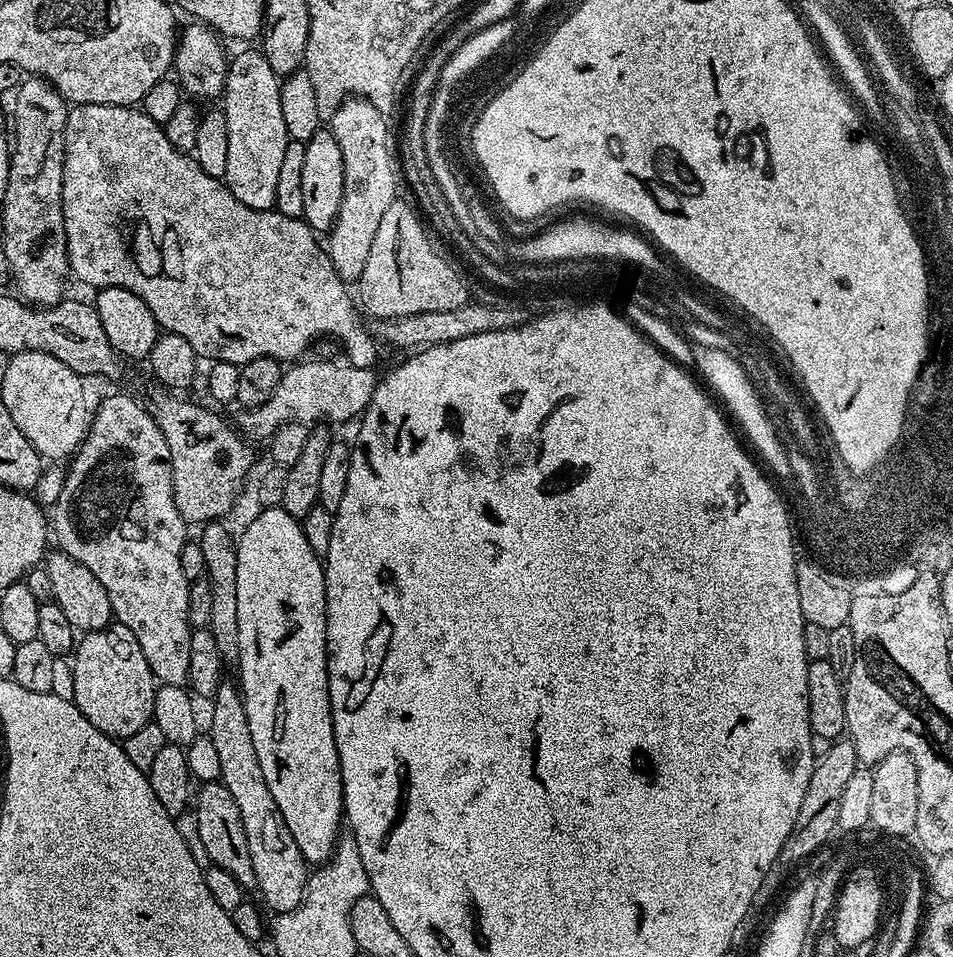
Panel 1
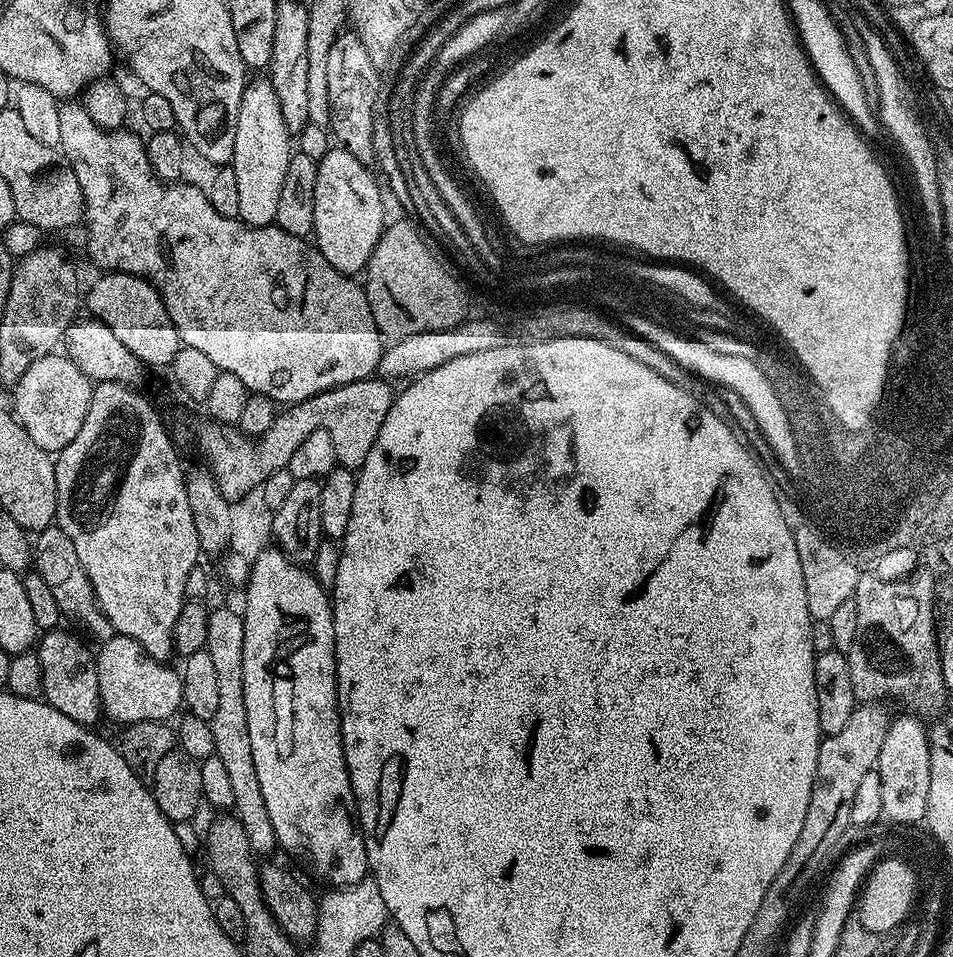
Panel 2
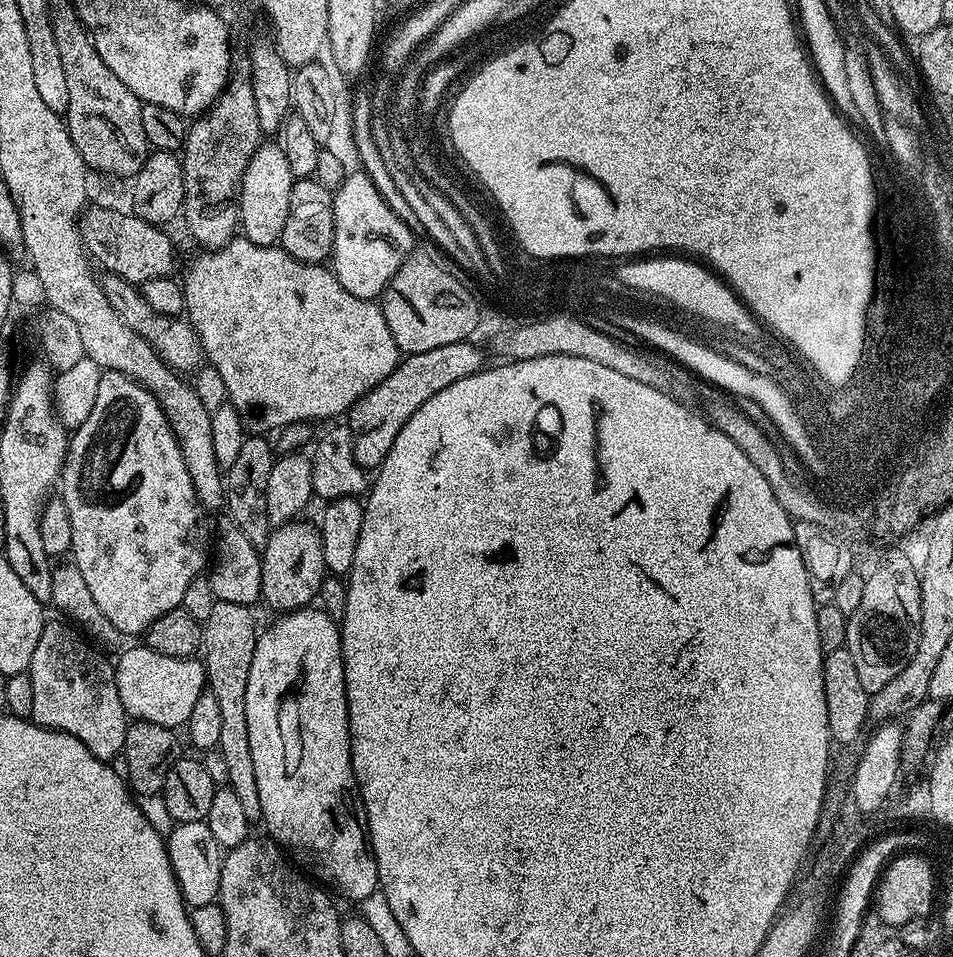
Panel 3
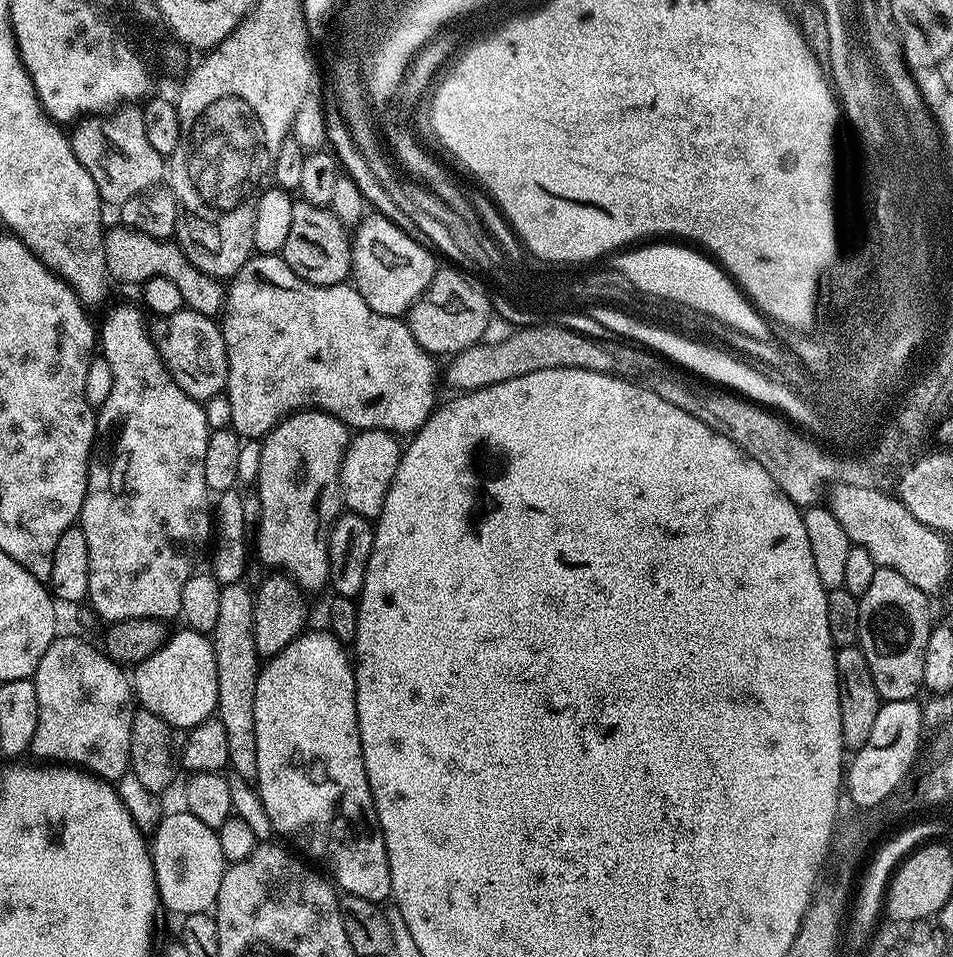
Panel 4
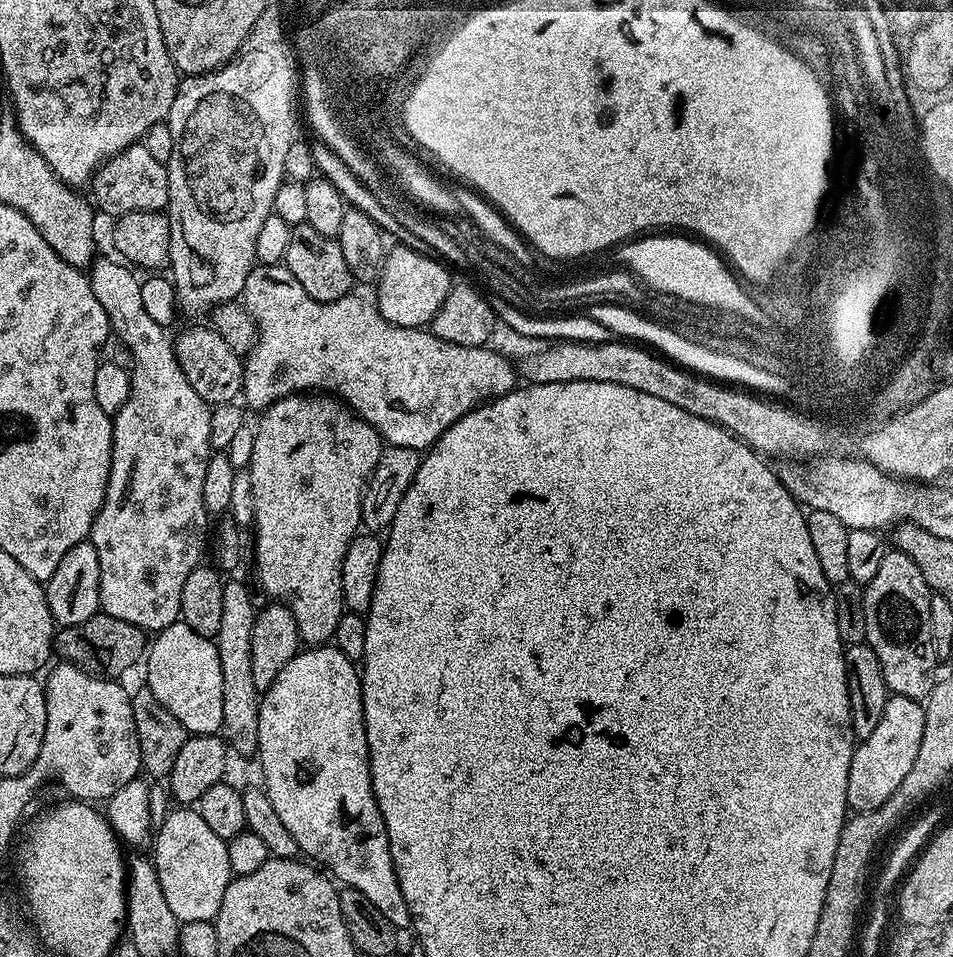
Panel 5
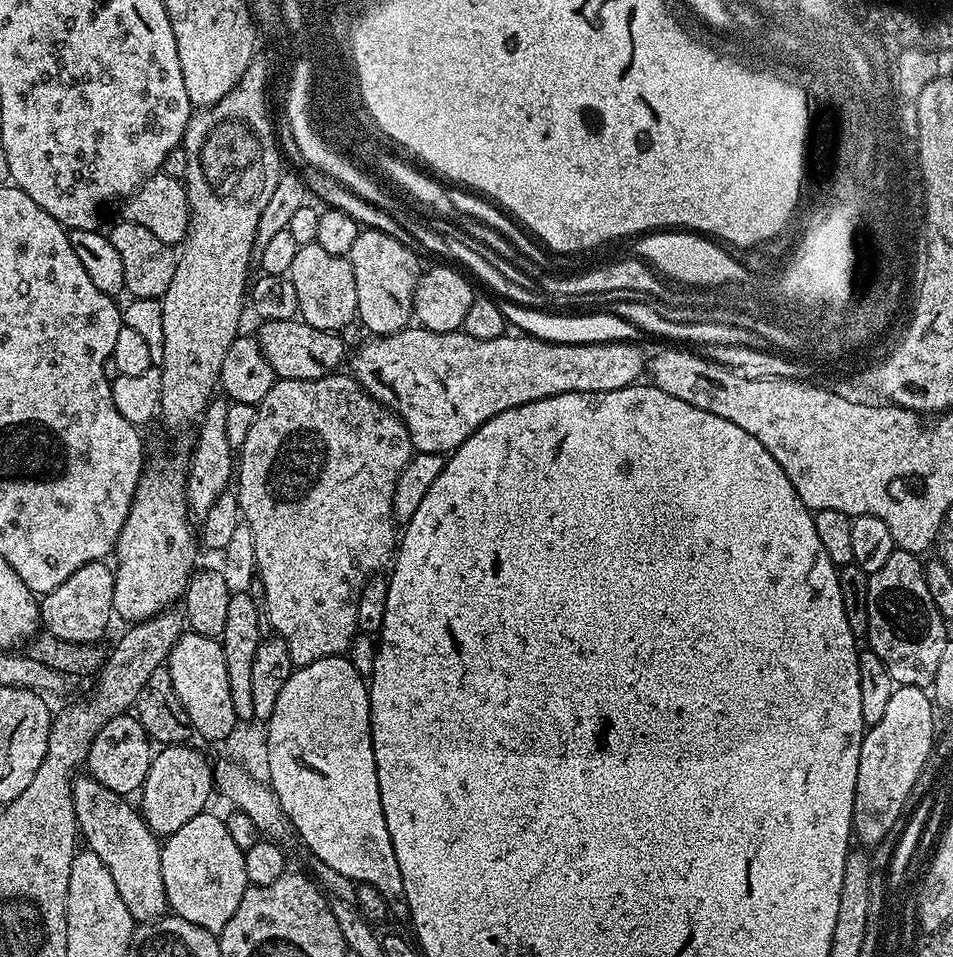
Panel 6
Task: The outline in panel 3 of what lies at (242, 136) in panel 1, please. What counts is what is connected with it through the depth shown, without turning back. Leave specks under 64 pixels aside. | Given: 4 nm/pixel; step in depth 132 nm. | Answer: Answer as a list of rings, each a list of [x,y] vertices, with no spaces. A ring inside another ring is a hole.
[[[276,142],[261,143],[254,155],[250,157],[238,189],[238,224],[242,229],[243,239],[254,242],[258,246],[279,245],[283,238],[282,230],[286,227],[286,218],[290,214],[290,190],[294,177],[290,170],[290,162],[286,162],[283,147],[279,143],[272,143]]]

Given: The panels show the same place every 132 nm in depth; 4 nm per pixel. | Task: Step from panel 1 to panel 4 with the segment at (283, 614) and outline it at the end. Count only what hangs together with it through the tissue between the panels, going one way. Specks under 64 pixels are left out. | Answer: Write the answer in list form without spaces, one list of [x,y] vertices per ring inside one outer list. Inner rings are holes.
[[[305,630],[278,655],[267,657],[254,690],[254,734],[258,746],[254,787],[260,793],[266,818],[270,818],[277,837],[285,836],[289,845],[297,844],[309,861],[324,864],[323,871],[341,893],[384,902],[392,895],[390,866],[362,758],[356,713],[356,674],[349,653],[347,656],[344,652],[347,652],[345,645],[331,632]]]

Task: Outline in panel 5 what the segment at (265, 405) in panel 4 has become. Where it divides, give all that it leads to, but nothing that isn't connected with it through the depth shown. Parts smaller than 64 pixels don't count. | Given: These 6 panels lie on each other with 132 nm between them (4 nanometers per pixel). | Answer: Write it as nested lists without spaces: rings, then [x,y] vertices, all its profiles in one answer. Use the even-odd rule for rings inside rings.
[[[257,263],[256,267],[250,270],[250,274],[246,278],[246,286],[242,293],[242,303],[247,308],[248,313],[251,314],[258,333],[256,345],[248,351],[248,355],[244,360],[244,391],[242,400],[249,409],[252,407],[257,408],[257,410],[263,410],[287,396],[308,394],[313,390],[319,390],[321,393],[331,394],[335,399],[347,404],[361,420],[367,422],[370,426],[374,426],[380,434],[381,441],[387,442],[391,447],[427,450],[436,443],[436,439],[451,424],[458,422],[458,418],[462,418],[468,412],[471,412],[473,408],[478,408],[489,400],[495,400],[497,396],[506,395],[507,392],[511,392],[513,388],[517,387],[518,384],[517,365],[515,363],[511,364],[502,353],[495,352],[492,346],[467,348],[466,346],[458,346],[454,342],[446,342],[442,338],[438,338],[430,330],[425,330],[424,328],[394,326],[394,322],[386,322],[386,318],[382,318],[382,314],[376,309],[376,305],[371,299],[363,300],[362,297],[356,296],[356,294],[340,297],[336,301],[316,301],[302,288],[301,283],[298,282],[296,277],[292,276],[290,270],[283,263]]]

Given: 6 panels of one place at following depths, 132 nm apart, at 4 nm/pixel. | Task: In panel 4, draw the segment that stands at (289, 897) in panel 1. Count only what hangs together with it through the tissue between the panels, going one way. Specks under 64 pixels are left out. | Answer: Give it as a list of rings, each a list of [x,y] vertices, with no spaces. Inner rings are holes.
[[[244,582],[236,584],[225,584],[221,587],[218,603],[221,607],[218,609],[218,626],[214,626],[214,630],[210,633],[210,639],[214,646],[214,654],[218,662],[218,702],[216,703],[215,715],[222,722],[222,726],[226,726],[226,746],[228,747],[228,763],[231,771],[242,774],[242,778],[246,778],[249,782],[255,781],[256,771],[258,770],[258,746],[256,745],[256,735],[254,734],[254,690],[258,686],[258,674],[262,667],[261,657],[256,654],[256,643],[254,642],[254,622],[252,621],[252,601],[254,599],[253,589],[249,588]]]

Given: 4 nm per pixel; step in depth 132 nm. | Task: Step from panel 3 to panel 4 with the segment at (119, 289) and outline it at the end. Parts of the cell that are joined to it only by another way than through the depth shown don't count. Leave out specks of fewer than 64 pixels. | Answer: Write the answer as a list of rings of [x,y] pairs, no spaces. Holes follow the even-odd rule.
[[[185,306],[169,316],[157,316],[151,321],[150,335],[166,370],[198,401],[221,395],[228,386],[228,359],[220,324],[213,317],[203,316]]]

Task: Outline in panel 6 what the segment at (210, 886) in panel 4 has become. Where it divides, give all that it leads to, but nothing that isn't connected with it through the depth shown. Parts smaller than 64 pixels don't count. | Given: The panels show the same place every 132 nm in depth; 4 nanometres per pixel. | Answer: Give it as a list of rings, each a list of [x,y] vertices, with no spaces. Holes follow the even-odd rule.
[[[212,810],[200,812],[182,830],[163,841],[162,882],[166,882],[166,898],[169,909],[175,915],[202,926],[202,930],[219,934],[234,918],[242,894],[249,888],[246,878],[244,850],[230,838],[225,821]]]

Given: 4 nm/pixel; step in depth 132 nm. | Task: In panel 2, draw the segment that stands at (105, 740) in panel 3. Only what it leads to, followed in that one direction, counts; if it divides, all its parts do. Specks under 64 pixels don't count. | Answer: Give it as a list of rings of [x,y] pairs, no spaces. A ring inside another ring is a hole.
[[[63,627],[45,631],[39,637],[35,649],[42,662],[42,696],[47,704],[74,718],[74,722],[85,726],[96,726],[102,720],[100,691],[98,690],[98,670],[93,649],[88,649],[72,632],[64,632]]]

